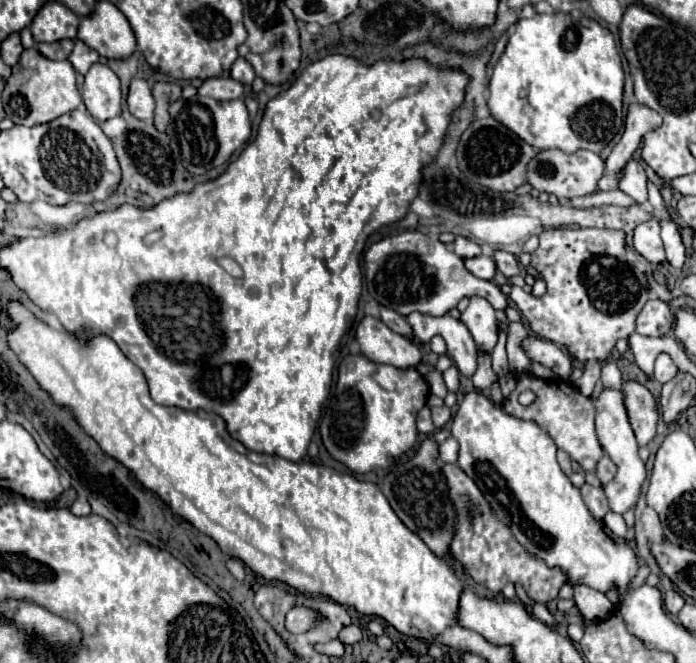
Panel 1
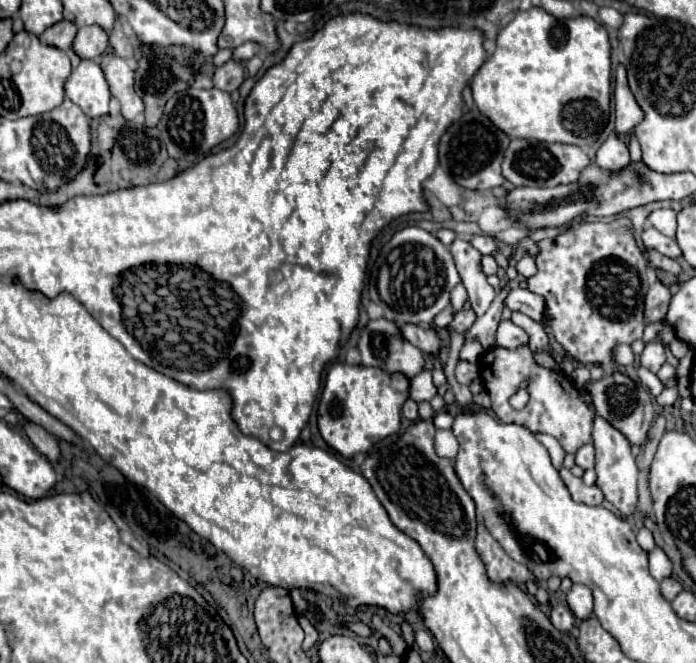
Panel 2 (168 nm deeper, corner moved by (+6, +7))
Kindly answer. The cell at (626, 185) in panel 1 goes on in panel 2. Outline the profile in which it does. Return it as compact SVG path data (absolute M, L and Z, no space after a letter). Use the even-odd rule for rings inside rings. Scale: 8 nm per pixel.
M610 135L598 149L596 163L604 169L624 169L624 165L630 163L630 153L624 139L618 135Z

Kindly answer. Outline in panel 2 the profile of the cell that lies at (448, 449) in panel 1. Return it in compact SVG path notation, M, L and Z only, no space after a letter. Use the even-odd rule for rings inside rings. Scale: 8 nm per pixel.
M436 431L434 435L434 449L440 457L454 459L458 453L458 441L452 431Z

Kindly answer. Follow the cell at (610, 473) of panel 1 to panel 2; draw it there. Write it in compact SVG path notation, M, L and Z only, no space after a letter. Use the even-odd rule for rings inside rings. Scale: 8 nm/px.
M592 443L582 445L582 447L576 451L574 461L576 461L576 465L580 465L582 469L592 469L592 467L594 467L594 447L592 447Z

